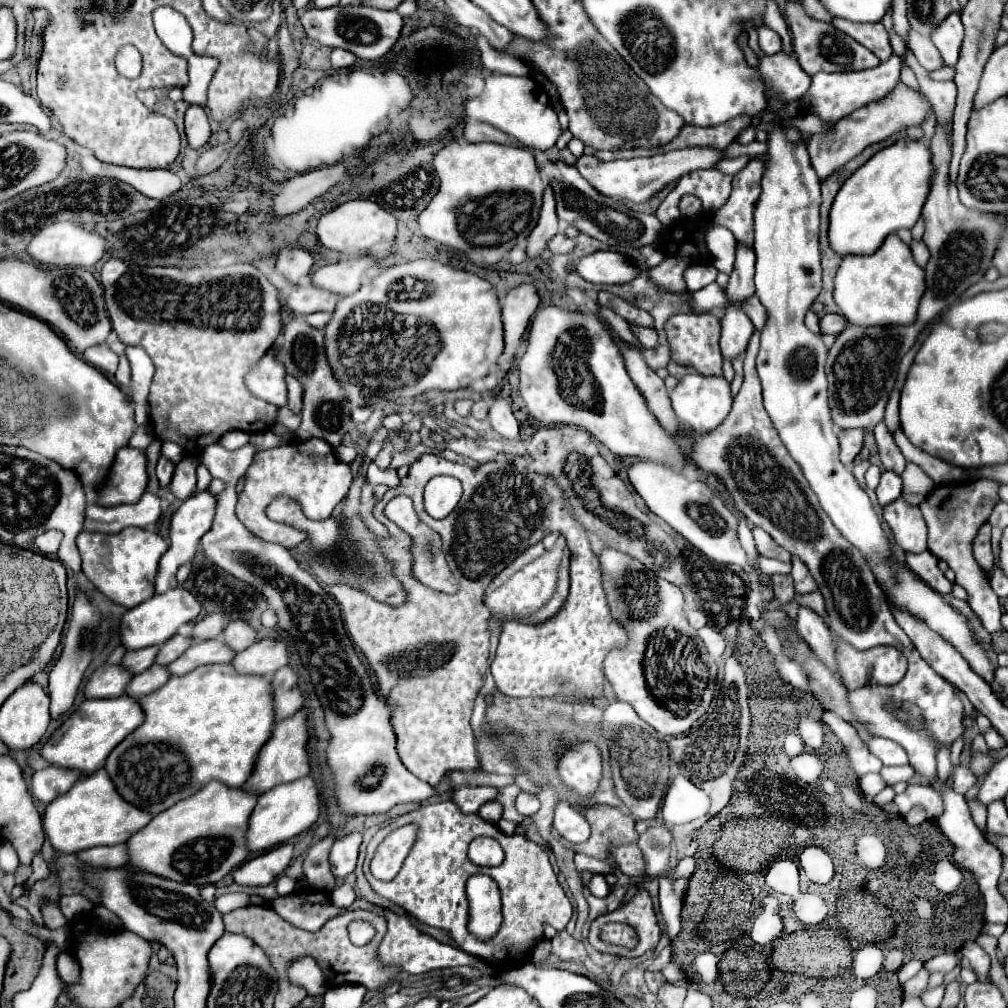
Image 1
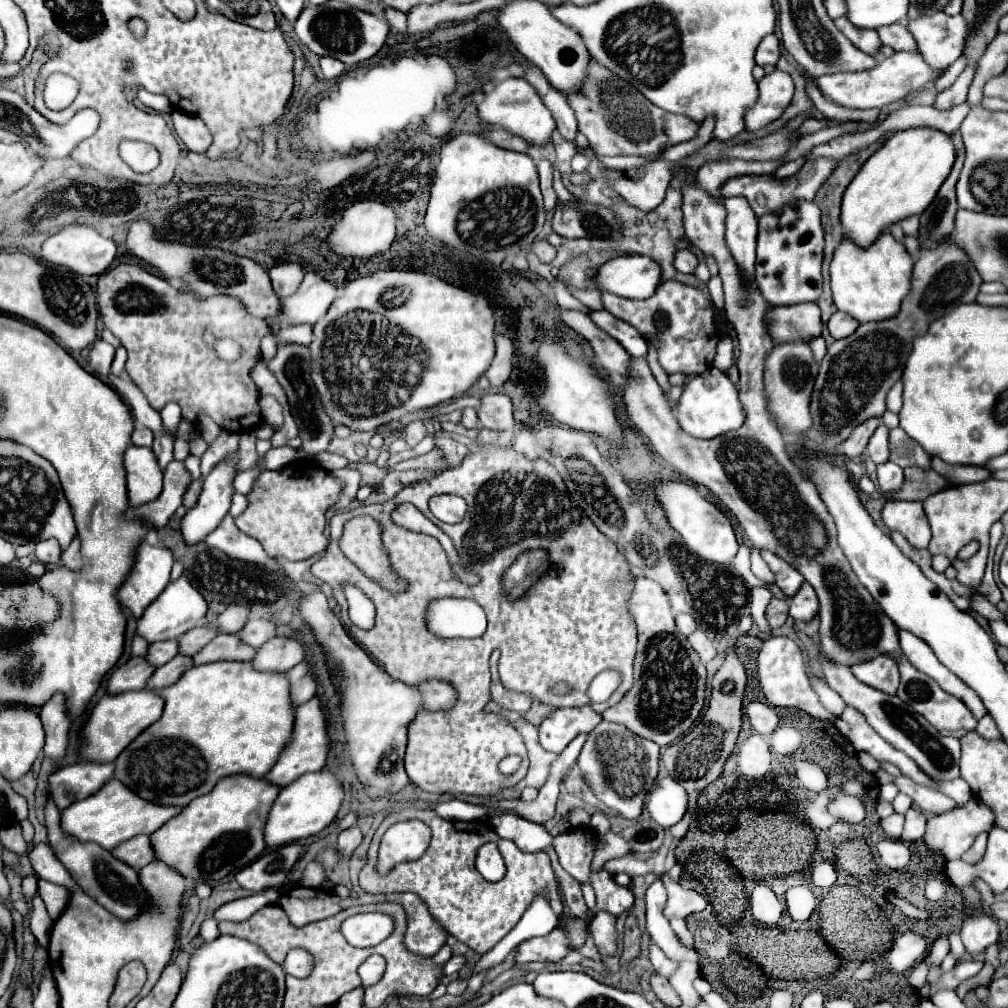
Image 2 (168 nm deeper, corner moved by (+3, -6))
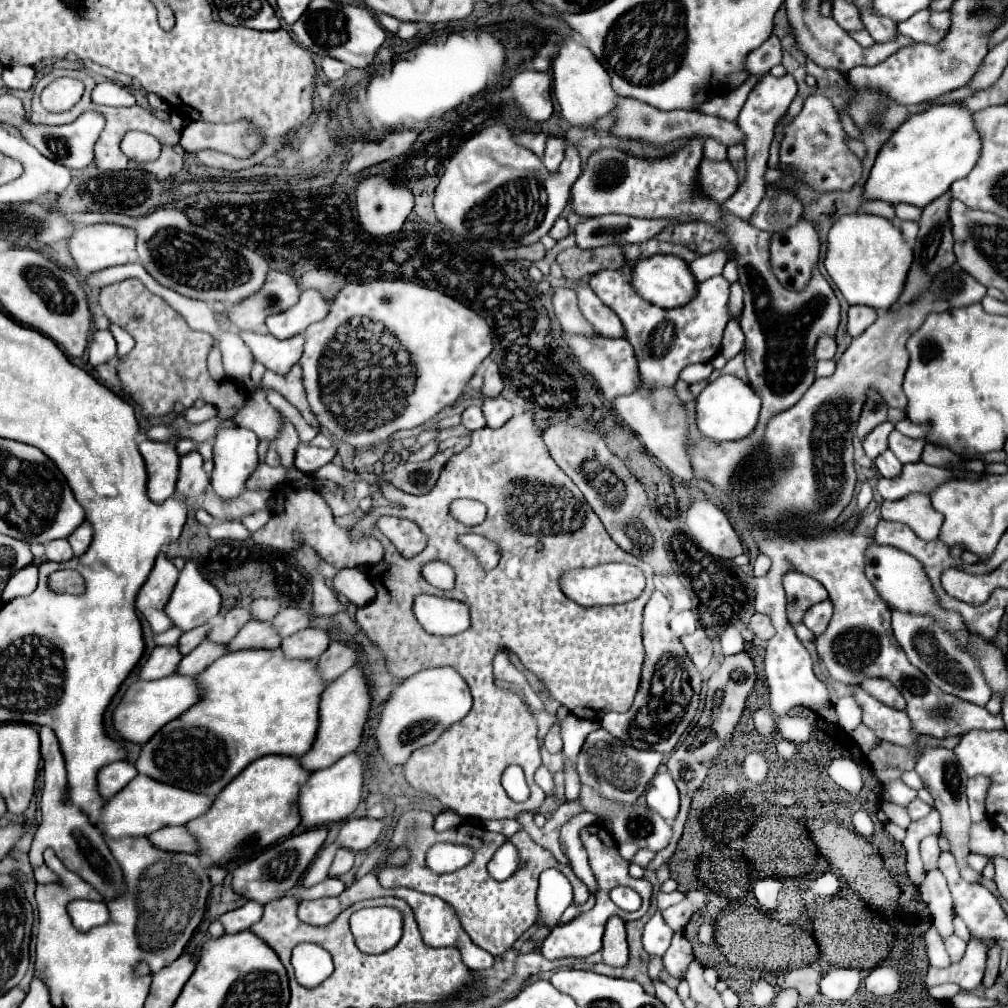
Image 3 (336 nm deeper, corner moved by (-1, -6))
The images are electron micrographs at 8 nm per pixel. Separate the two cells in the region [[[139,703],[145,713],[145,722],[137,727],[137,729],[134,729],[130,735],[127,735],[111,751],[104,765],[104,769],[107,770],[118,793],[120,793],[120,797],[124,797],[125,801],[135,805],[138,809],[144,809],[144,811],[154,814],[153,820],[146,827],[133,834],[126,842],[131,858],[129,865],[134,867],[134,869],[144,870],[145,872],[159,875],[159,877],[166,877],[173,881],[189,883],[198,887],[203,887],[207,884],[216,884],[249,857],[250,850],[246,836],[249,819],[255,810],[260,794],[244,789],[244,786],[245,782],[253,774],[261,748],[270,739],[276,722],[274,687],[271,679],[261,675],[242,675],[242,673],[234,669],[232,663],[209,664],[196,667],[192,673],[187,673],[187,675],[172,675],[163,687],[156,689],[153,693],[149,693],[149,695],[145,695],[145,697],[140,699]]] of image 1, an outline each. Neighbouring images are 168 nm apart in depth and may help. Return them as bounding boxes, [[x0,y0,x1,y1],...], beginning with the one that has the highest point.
[[104,663,276,815],[128,781,259,887]]

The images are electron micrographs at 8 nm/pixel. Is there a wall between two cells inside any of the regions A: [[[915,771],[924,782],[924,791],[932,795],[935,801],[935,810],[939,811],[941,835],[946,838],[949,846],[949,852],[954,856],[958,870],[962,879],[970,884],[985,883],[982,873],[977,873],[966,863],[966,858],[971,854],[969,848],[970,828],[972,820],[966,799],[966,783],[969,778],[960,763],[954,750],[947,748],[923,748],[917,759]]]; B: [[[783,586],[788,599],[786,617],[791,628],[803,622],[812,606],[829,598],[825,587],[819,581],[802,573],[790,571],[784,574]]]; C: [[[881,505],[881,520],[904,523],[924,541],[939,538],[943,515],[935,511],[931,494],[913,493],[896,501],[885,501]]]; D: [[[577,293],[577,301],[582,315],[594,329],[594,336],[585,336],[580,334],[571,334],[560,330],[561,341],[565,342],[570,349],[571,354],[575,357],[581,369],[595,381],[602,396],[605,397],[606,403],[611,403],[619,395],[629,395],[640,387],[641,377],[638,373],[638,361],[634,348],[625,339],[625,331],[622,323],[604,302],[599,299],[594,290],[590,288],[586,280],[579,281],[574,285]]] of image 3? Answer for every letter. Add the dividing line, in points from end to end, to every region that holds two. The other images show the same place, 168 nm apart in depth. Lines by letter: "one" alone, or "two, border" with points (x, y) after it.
A: one
B: one
C: one
D: two, border (595, 334), (602, 334), (611, 338), (624, 338)

